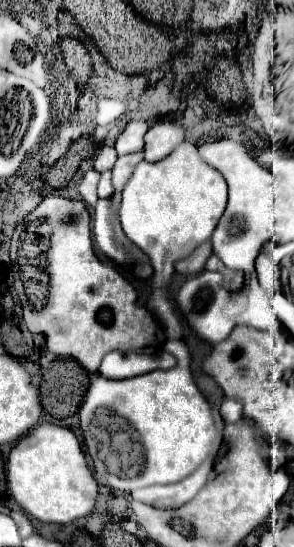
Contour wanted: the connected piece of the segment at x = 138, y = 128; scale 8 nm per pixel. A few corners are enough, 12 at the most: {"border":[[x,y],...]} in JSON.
{"border":[[129,122],[115,142],[117,154],[143,150],[149,124]]}

